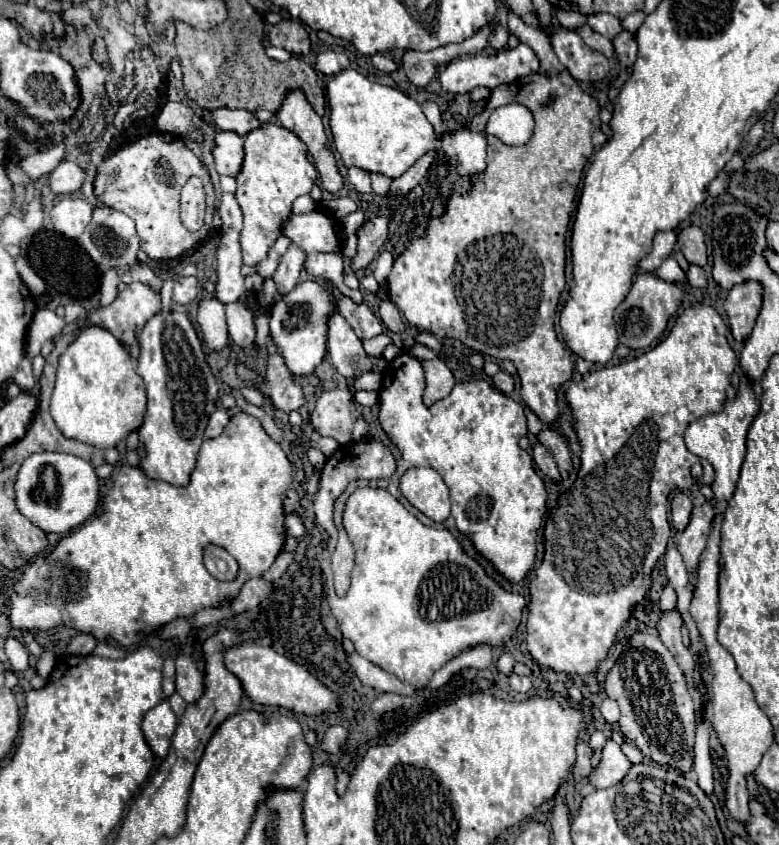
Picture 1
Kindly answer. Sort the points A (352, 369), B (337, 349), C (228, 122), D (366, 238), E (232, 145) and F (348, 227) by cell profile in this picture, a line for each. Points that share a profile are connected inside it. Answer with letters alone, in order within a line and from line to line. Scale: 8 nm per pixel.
A B
C
D
E
F

